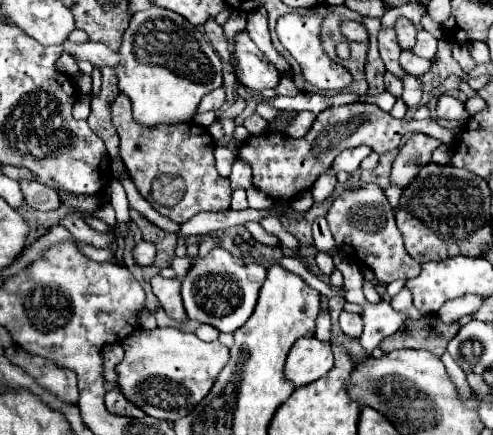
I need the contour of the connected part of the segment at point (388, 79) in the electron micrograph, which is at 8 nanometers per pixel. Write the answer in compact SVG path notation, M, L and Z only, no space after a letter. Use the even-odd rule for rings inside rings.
M384 72L384 84L386 84L386 92L394 94L396 98L402 94L402 88L404 88L404 84L402 84L402 80L400 80L400 78L396 78L394 74L390 74L390 72Z

